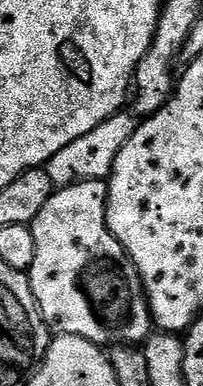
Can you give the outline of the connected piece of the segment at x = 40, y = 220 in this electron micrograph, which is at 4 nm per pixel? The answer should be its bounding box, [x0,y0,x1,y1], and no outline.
[26,181,154,348]

